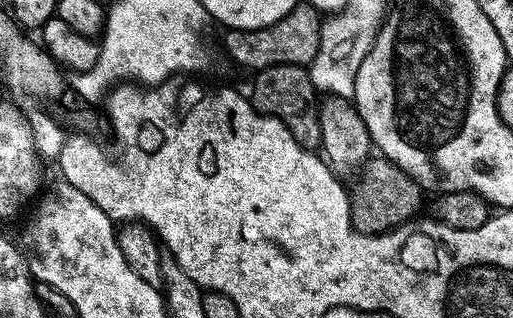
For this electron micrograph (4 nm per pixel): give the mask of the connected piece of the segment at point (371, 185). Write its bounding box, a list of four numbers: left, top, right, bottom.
[349,155,424,233]

